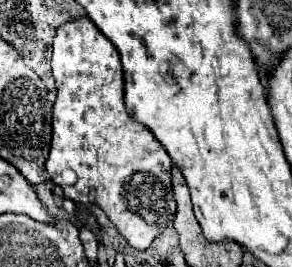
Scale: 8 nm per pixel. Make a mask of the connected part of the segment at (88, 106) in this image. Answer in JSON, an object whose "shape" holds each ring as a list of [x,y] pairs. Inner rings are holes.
{"shape":[[[79,17],[57,29],[51,69],[57,85],[57,101],[53,105],[51,153],[45,163],[49,179],[63,189],[65,197],[77,203],[99,205],[129,245],[147,249],[151,241],[173,223],[175,199],[171,193],[171,161],[153,133],[127,115],[123,101],[123,67],[117,47],[109,43],[89,17]]]}

